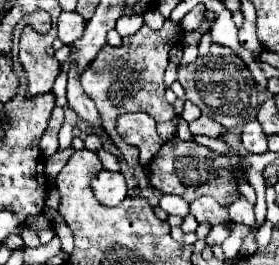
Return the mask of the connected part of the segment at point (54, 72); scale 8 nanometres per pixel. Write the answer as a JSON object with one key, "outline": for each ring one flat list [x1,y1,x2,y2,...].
{"outline":[[38,38,38,42,20,42,18,58,20,58,20,62,22,62,22,68,24,68,26,76,28,76,28,90,26,90,28,96,40,96,40,94,50,92,52,86,54,86,54,80,56,80,56,76,58,76,58,72,60,72,60,62,46,52,48,46,42,44,40,40,42,40,42,38]]}

